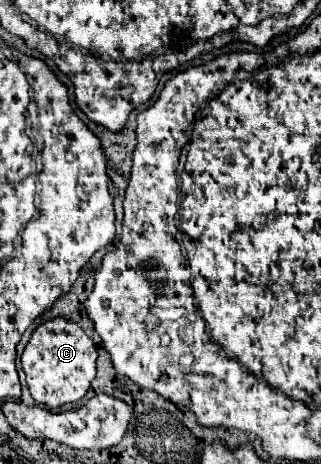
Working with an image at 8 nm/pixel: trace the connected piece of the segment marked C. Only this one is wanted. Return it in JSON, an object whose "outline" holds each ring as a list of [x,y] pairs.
{"outline":[[[56,317],[36,327],[20,361],[34,401],[46,407],[60,407],[76,403],[86,395],[96,377],[96,359],[96,347],[82,327],[74,321]]]}

